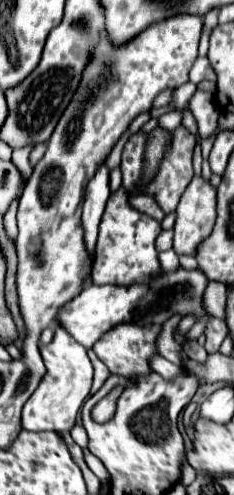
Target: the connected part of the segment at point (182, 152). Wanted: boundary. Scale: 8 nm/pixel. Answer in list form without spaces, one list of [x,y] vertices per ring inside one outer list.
[[[179,125],[171,131],[171,145],[167,147],[167,157],[163,159],[163,165],[159,165],[159,173],[155,175],[155,181],[143,189],[145,195],[151,195],[157,205],[165,211],[165,215],[173,213],[183,191],[193,179],[193,165],[191,155],[197,139],[195,135]]]

